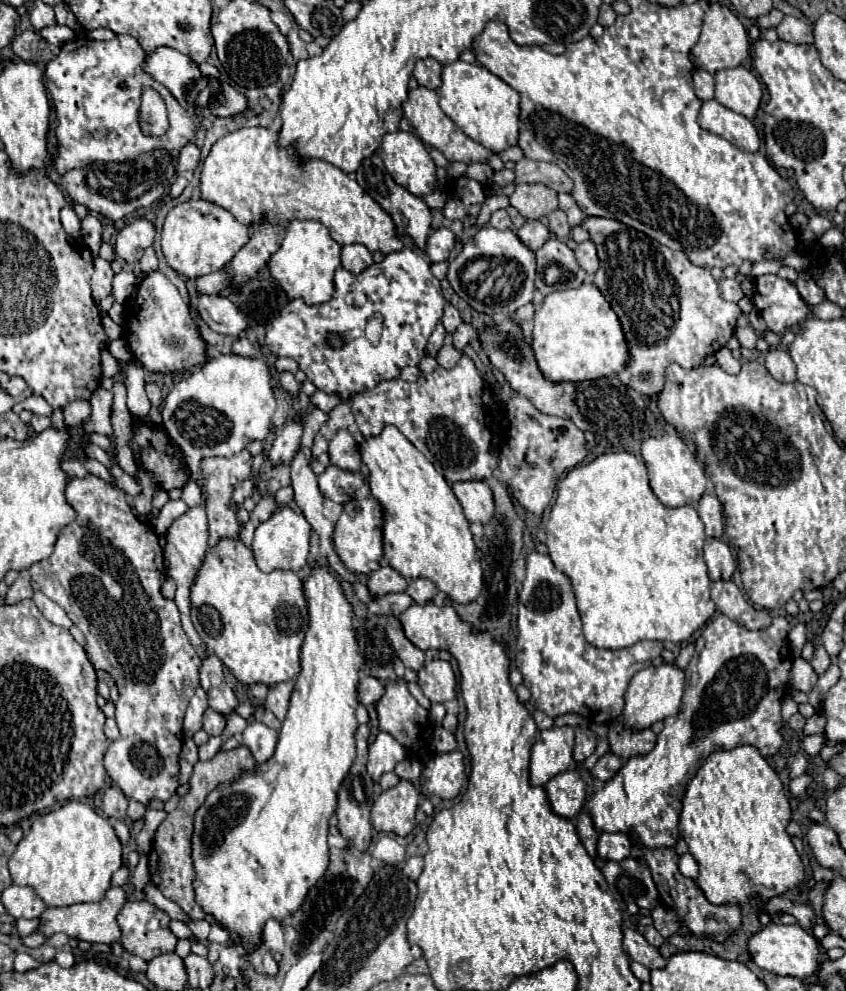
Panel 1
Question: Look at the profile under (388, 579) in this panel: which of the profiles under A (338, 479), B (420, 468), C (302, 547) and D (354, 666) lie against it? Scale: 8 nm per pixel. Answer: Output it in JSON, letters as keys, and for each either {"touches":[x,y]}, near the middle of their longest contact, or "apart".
{"A":"apart","B":{"touches":[396,570]},"C":"apart","D":"apart"}

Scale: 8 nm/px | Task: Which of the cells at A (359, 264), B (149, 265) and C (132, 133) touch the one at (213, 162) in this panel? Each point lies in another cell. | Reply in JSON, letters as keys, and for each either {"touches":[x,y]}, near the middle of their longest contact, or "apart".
{"A":{"touches":[359,244]},"B":"apart","C":"apart"}

